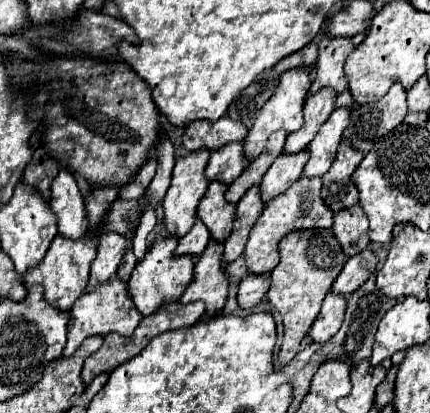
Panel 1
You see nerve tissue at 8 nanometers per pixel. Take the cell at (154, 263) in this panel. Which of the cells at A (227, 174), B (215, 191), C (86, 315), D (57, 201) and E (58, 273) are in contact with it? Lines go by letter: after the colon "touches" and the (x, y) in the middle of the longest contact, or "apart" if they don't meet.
A: apart
B: apart
C: touches (133, 300)
D: apart
E: apart

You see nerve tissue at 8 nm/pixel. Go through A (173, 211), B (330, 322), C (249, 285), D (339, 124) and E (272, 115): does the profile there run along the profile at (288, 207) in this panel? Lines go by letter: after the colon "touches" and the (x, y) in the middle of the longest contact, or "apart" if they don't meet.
A: apart
B: apart
C: touches (258, 273)
D: touches (311, 176)
E: apart

